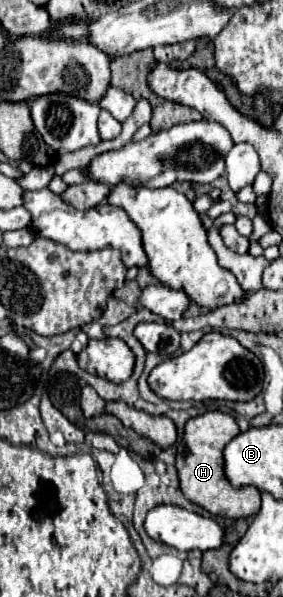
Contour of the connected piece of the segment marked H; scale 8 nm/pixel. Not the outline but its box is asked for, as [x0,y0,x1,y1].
[176,411,260,519]

